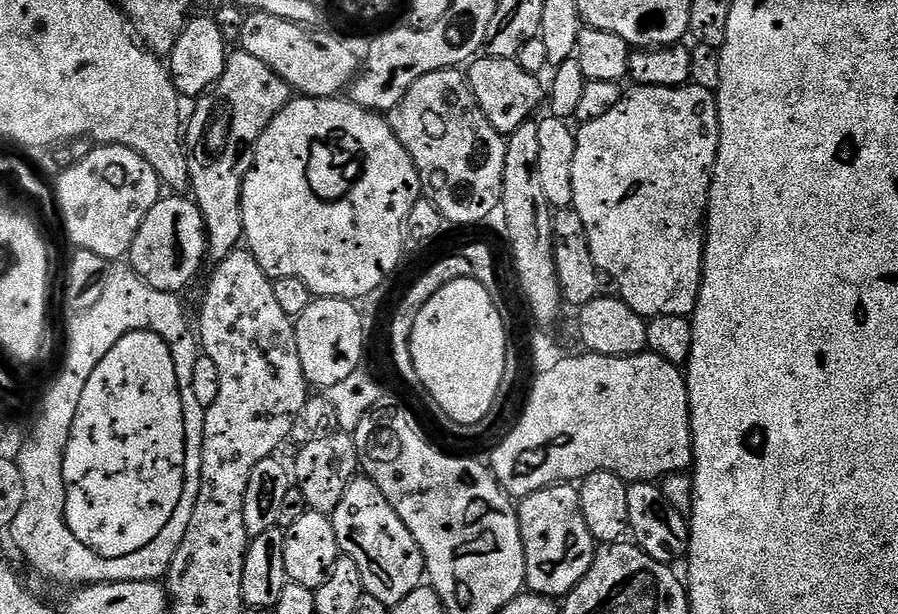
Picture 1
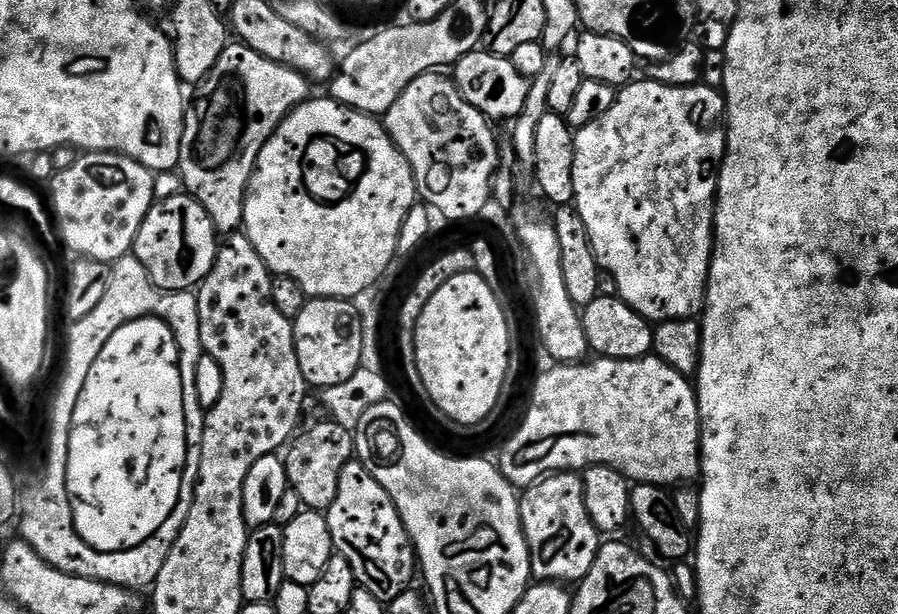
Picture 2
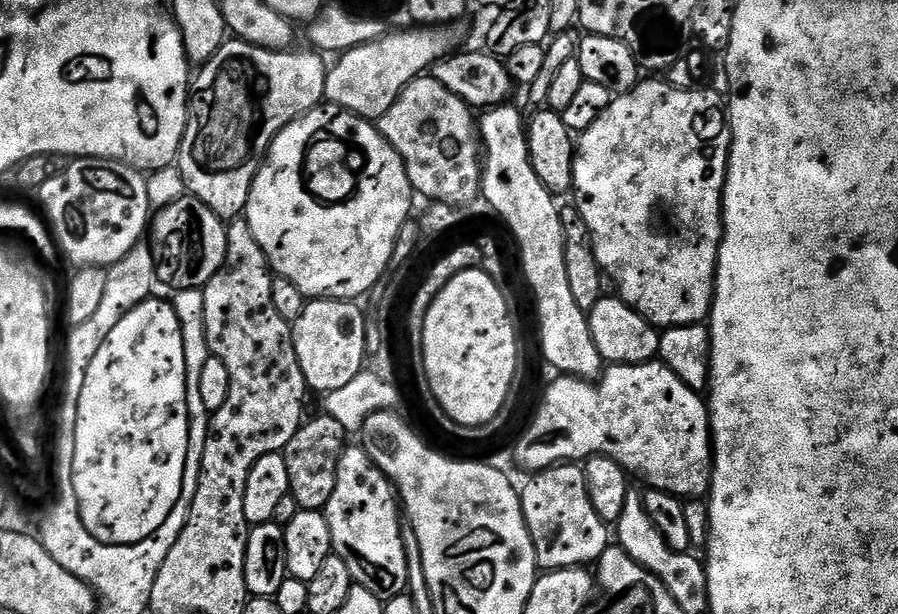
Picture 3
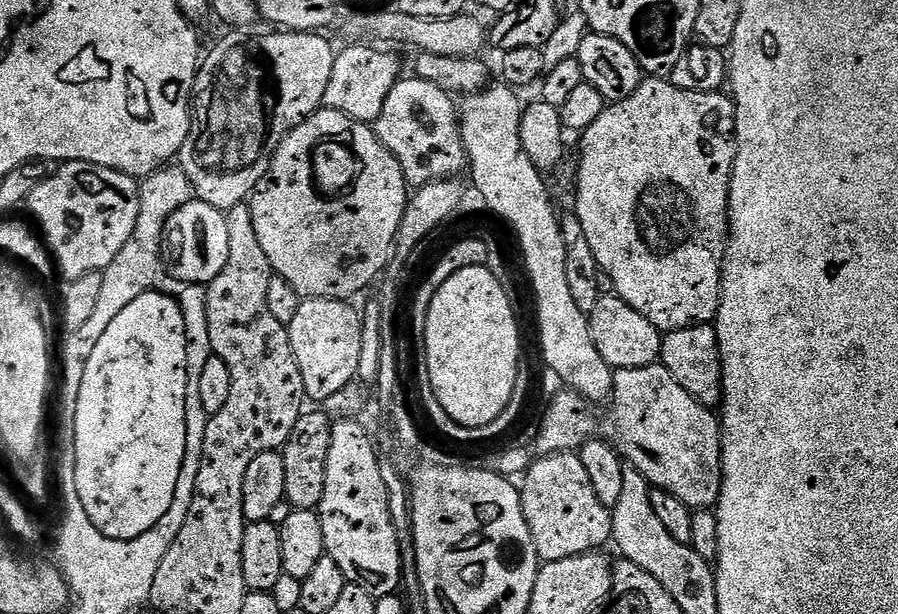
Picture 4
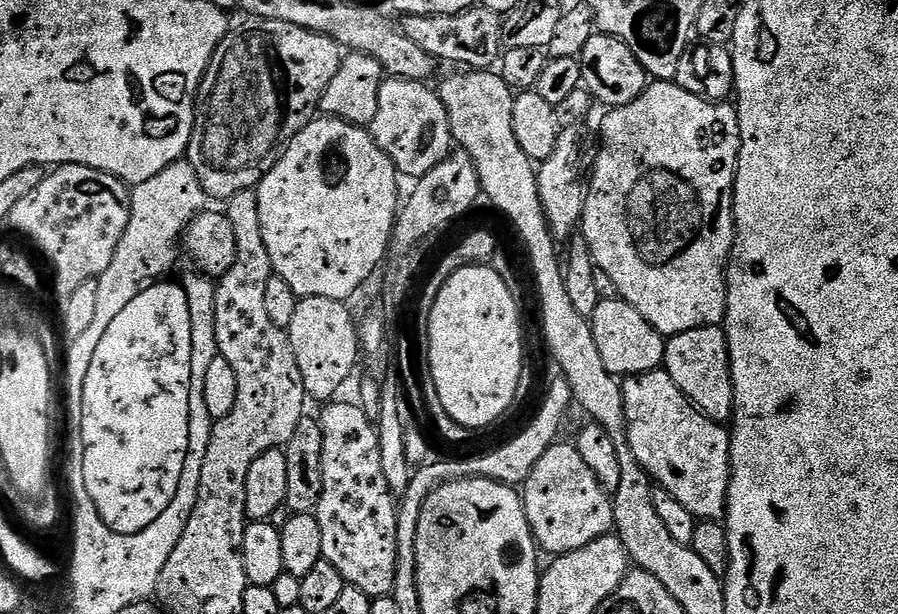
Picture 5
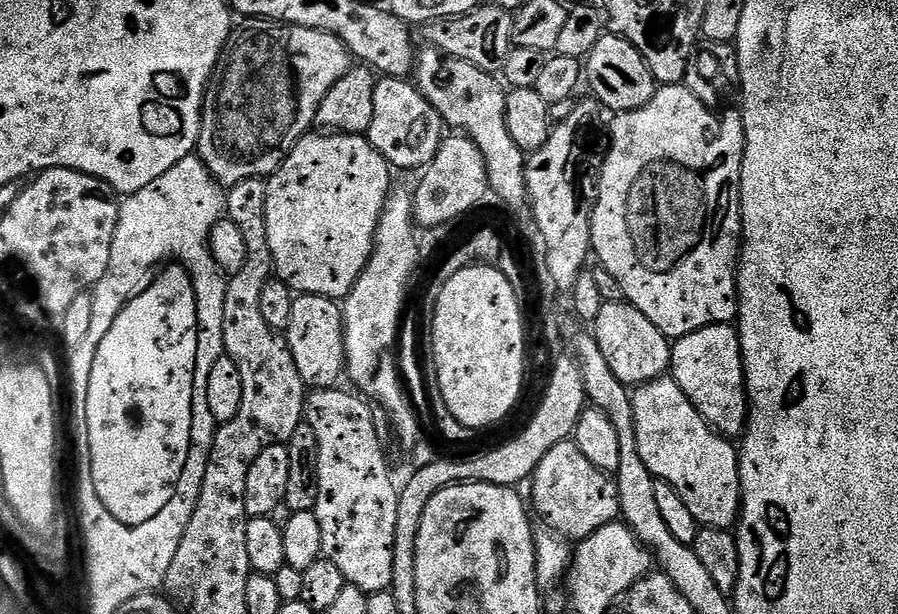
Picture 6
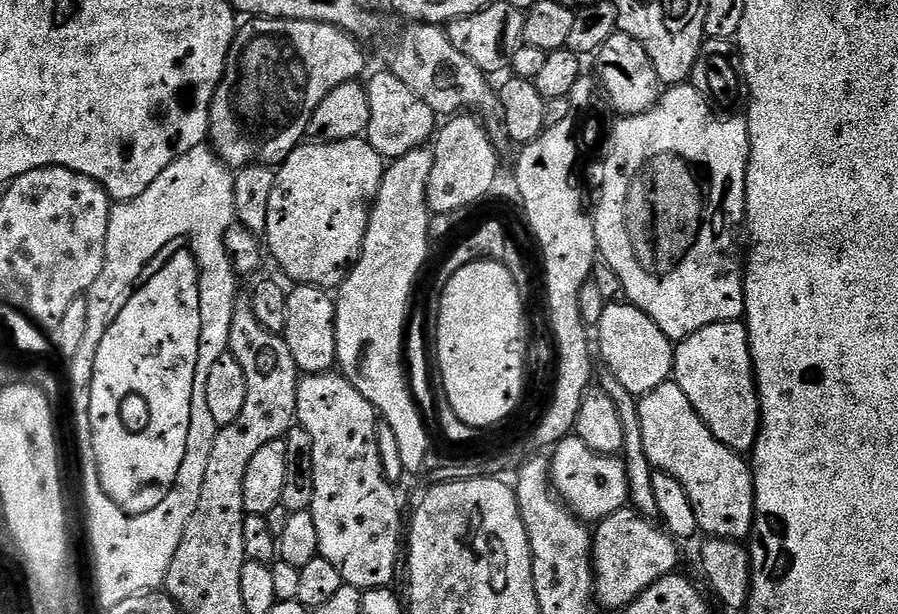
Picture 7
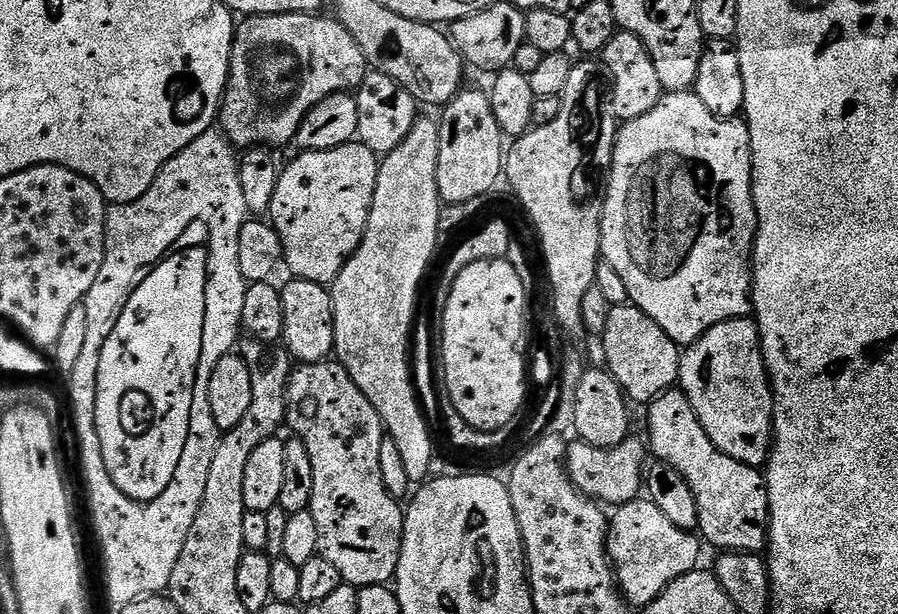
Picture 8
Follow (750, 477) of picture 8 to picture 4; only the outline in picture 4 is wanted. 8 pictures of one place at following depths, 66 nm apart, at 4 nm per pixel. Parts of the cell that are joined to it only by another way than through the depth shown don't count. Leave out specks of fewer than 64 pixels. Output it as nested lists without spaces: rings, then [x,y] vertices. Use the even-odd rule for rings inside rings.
[[[657,362],[647,364],[641,368],[618,368],[615,369],[612,378],[612,395],[610,397],[610,405],[612,404],[612,421],[608,424],[607,439],[613,448],[620,453],[621,457],[627,463],[632,464],[645,478],[653,488],[661,488],[670,494],[674,494],[674,498],[678,498],[678,502],[682,502],[693,510],[712,510],[715,509],[717,502],[720,501],[720,491],[722,490],[722,478],[724,477],[724,467],[722,466],[722,450],[720,449],[720,422],[717,413],[711,408],[703,408],[699,402],[690,394],[686,394],[686,390],[682,390],[682,386],[678,386],[678,382],[670,374],[670,370],[666,370],[664,365]]]

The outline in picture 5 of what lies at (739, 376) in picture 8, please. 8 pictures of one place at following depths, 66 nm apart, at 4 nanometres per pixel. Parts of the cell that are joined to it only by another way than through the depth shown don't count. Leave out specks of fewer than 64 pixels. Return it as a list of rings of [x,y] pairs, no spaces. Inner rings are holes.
[[[723,327],[695,328],[671,337],[664,346],[663,367],[705,416],[717,422],[731,421],[734,404],[732,359],[728,356],[728,337]]]

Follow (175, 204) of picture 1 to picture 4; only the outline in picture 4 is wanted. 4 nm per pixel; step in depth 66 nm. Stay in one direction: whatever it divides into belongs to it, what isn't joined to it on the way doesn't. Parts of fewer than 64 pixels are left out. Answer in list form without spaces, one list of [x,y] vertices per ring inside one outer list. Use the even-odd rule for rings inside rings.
[[[195,198],[185,202],[164,224],[162,255],[174,279],[184,284],[207,286],[230,258],[230,234],[221,209]]]

